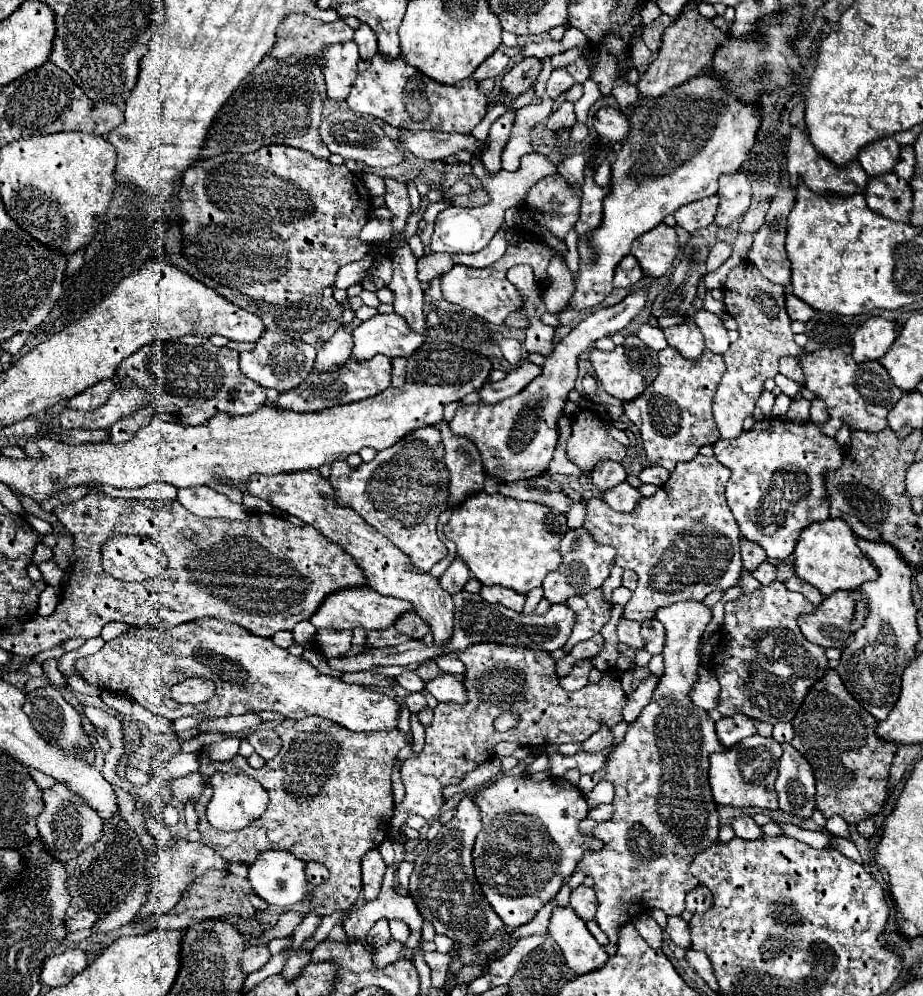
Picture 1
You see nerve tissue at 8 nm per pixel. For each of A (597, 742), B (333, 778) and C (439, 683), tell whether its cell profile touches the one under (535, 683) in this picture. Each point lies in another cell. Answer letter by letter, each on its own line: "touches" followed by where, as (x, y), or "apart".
A: touches (597, 730)
B: touches (392, 816)
C: touches (457, 702)

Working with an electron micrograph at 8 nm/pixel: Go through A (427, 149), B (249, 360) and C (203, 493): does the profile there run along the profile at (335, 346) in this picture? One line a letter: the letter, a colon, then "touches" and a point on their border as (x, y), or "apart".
A: apart
B: touches (314, 361)
C: apart

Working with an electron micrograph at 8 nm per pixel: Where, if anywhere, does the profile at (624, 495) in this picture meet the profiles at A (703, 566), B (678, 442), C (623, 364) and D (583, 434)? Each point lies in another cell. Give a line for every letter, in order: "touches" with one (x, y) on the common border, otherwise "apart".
A: touches (626, 511)
B: apart
C: apart
D: apart

